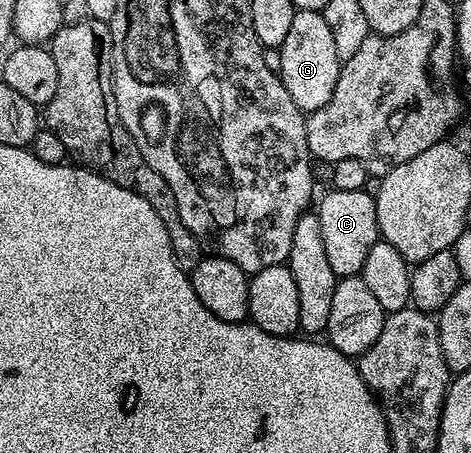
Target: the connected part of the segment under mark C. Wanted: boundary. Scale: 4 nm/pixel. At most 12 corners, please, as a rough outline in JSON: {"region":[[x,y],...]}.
{"region":[[369,189],[327,190],[316,206],[328,265],[361,275],[380,240]]}

